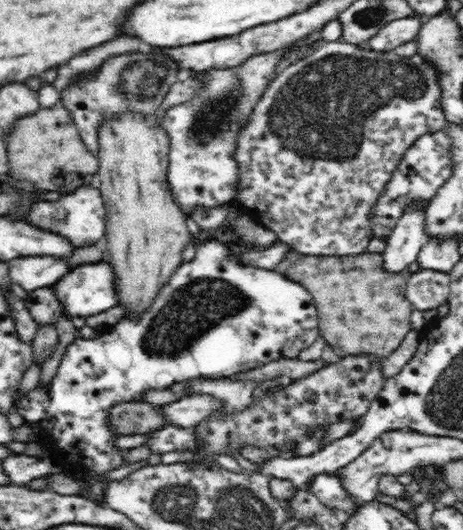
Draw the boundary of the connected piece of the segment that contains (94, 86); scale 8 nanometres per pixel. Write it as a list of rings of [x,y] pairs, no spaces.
[[[151,48],[149,52],[133,52],[111,56],[103,60],[101,74],[93,80],[69,84],[61,91],[60,104],[70,112],[76,132],[84,142],[84,148],[97,157],[99,152],[99,128],[103,122],[119,118],[123,112],[154,114],[161,106],[169,88],[177,82],[178,62],[171,56],[165,56],[161,48]]]

